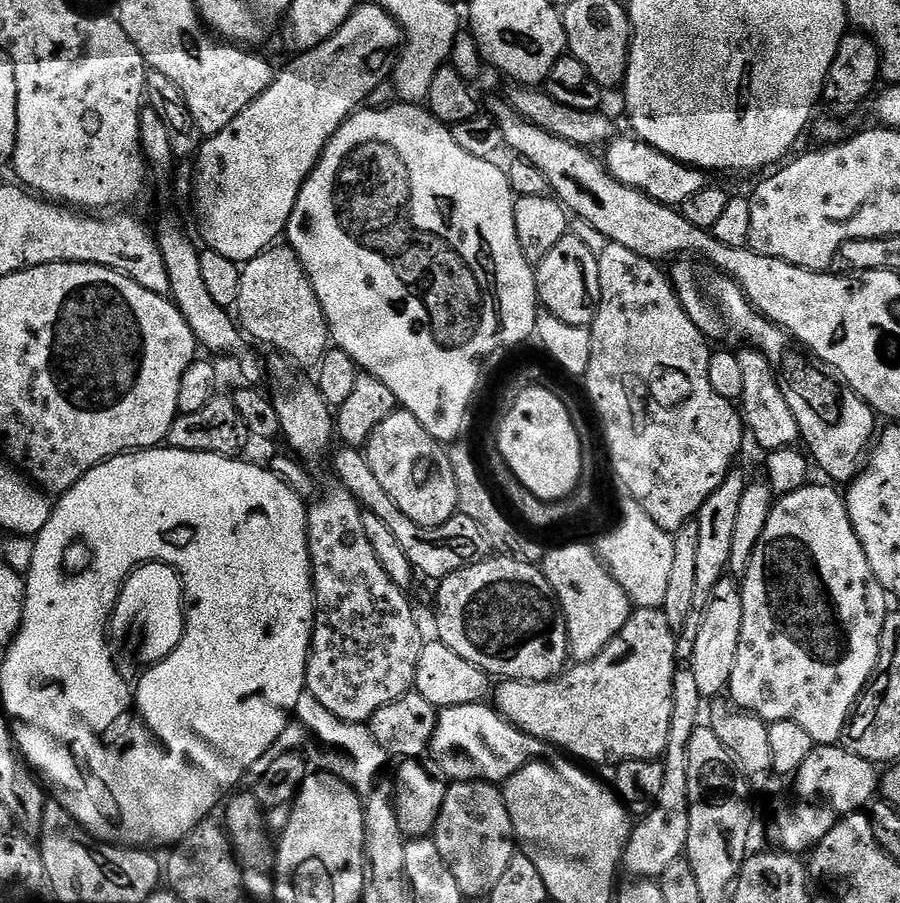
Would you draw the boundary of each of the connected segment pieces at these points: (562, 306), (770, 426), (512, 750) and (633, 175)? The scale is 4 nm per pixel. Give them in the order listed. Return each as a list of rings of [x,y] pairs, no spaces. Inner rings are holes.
[[[571,234],[562,237],[558,246],[542,258],[536,268],[536,295],[543,311],[554,314],[554,318],[562,318],[562,322],[570,322],[570,326],[588,328],[596,316],[596,308],[600,305],[600,287],[598,286],[597,255],[592,253],[585,244]]]
[[[751,346],[741,347],[736,357],[742,370],[742,419],[751,439],[753,436],[768,452],[793,447],[801,439],[798,418],[794,418],[794,410],[786,403],[786,394],[778,386],[772,364]]]
[[[481,702],[439,709],[430,756],[449,781],[487,780],[500,786],[522,766],[537,759],[540,748],[541,741],[510,723],[495,707]]]
[[[617,135],[603,149],[605,152],[604,156],[602,155],[602,163],[618,182],[654,198],[654,202],[664,204],[668,208],[676,208],[686,202],[686,198],[691,198],[696,191],[708,187],[710,176],[703,168],[691,168],[689,164],[683,164],[662,154],[662,150],[654,150],[654,146],[628,136]]]

